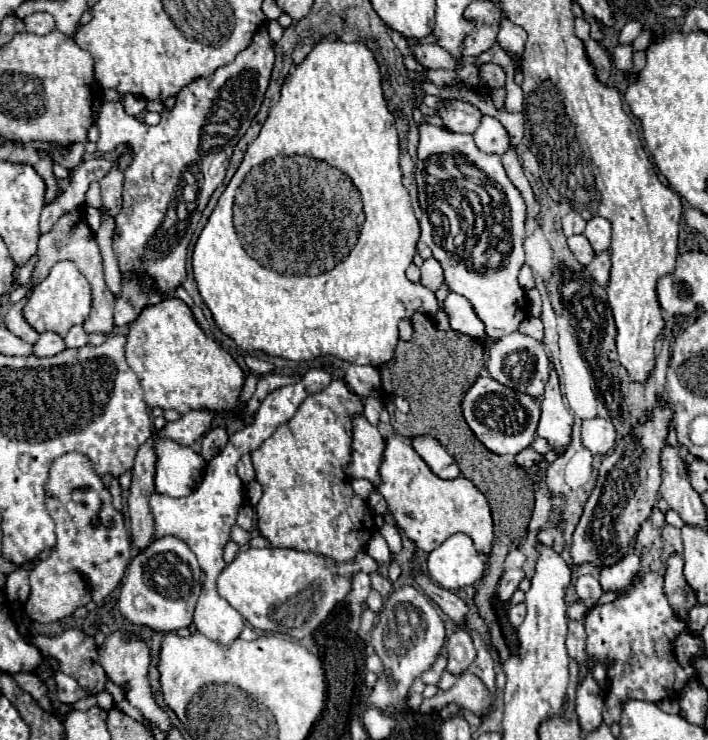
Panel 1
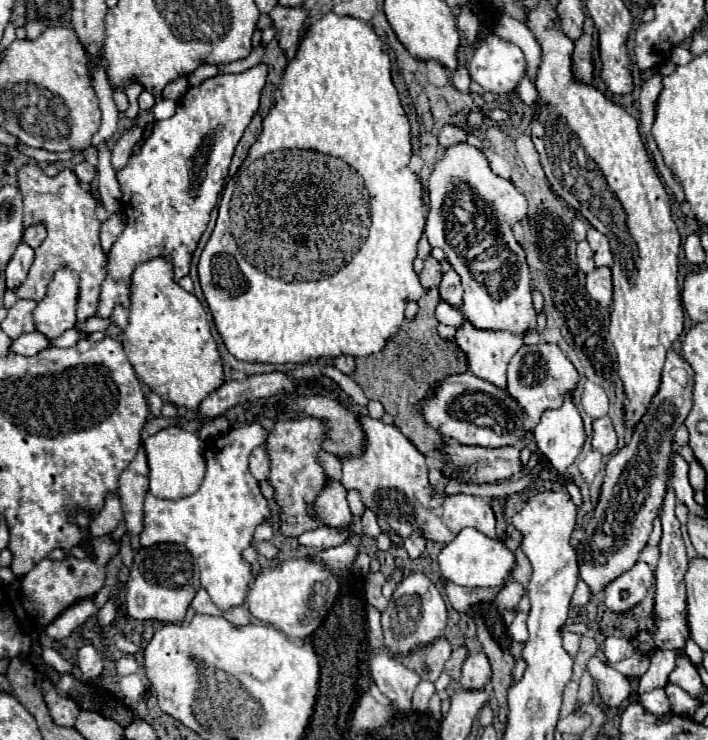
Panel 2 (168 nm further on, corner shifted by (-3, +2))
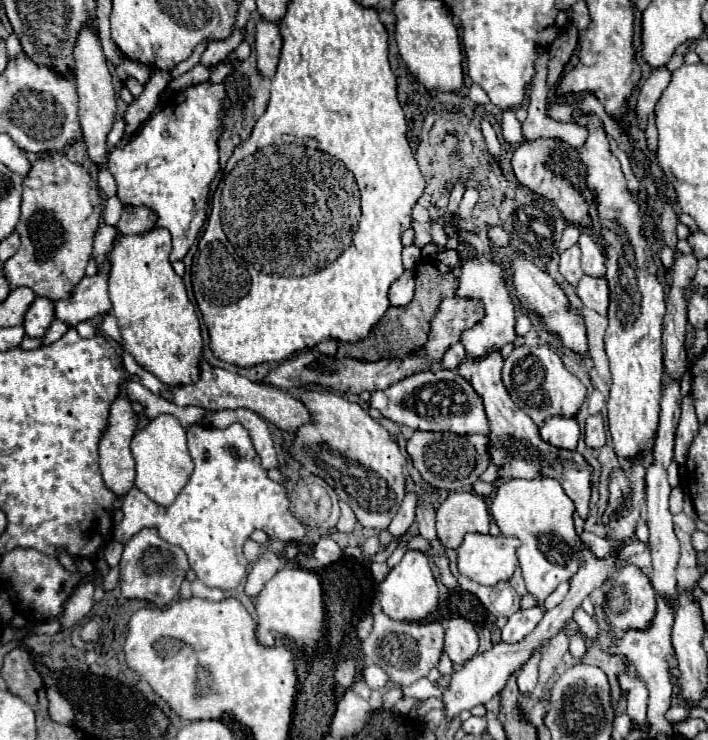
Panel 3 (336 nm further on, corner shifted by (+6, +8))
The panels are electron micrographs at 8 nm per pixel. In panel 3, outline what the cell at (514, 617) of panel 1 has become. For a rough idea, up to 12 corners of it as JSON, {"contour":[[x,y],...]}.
{"contour":[[544,608],[518,610],[502,628],[502,642],[520,642]]}

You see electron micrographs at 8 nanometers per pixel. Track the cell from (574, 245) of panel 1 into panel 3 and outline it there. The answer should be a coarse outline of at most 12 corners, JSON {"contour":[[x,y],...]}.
{"contour":[[580,248],[560,254],[560,274],[572,286],[584,276]]}

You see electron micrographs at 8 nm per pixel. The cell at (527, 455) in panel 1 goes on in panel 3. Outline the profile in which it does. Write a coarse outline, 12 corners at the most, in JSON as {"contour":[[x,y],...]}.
{"contour":[[422,432],[406,452],[426,484],[470,490],[488,468],[482,434]]}

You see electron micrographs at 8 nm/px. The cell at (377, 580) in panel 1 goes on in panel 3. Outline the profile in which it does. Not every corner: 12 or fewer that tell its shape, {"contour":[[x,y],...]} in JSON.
{"contour":[[372,604],[368,662],[410,686],[438,666],[440,622],[396,622]]}

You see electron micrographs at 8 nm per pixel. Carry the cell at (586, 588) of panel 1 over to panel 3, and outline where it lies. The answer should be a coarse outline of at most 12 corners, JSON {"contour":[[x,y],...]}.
{"contour":[[560,584],[546,600],[546,610],[554,608],[564,600],[568,592],[568,584]]}

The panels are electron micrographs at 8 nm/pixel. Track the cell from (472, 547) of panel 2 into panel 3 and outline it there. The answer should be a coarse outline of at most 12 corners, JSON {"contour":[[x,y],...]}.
{"contour":[[468,534],[458,570],[482,586],[510,580],[516,538]]}

